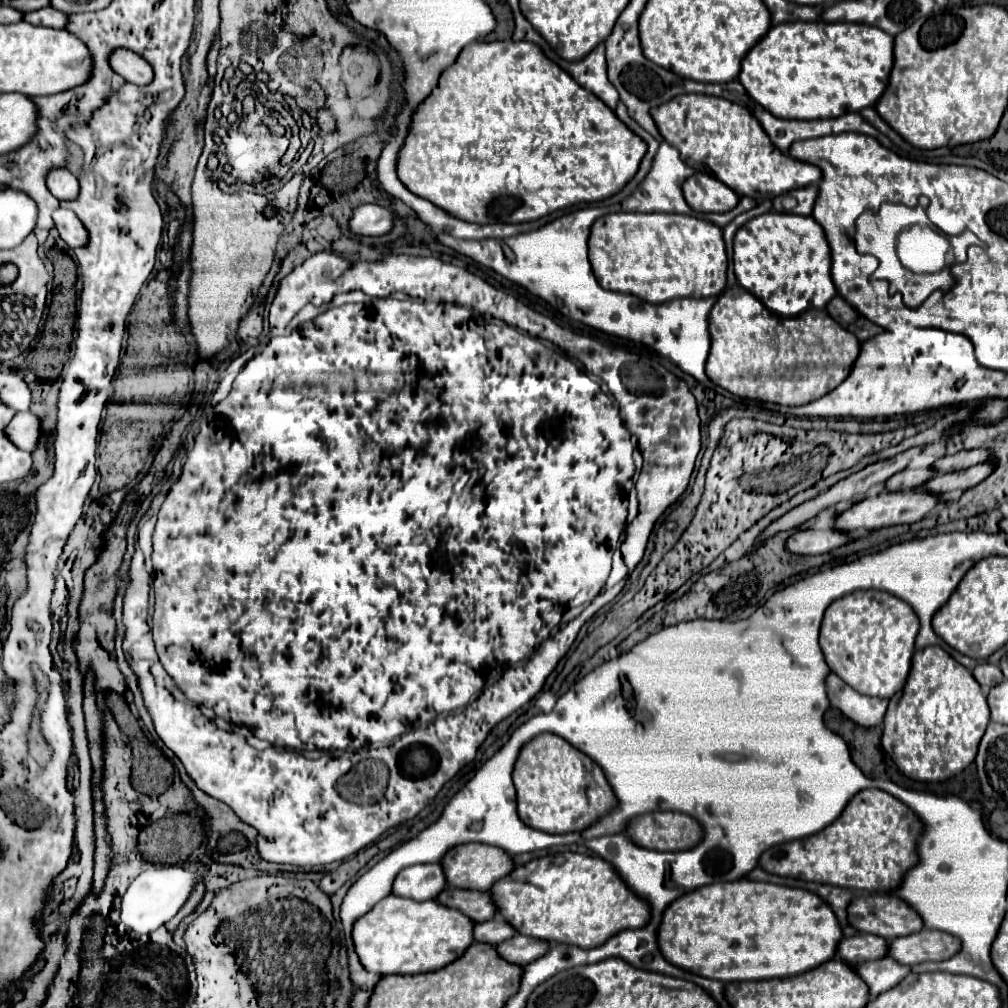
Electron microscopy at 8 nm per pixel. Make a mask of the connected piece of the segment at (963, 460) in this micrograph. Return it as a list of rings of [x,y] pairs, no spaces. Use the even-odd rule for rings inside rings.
[[[970,449],[970,451],[960,451],[952,457],[942,457],[934,463],[938,473],[948,473],[948,471],[958,471],[982,461],[990,459],[990,451],[988,449]]]

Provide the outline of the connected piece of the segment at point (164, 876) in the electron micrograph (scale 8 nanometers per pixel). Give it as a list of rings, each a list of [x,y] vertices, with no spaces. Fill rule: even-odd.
[[[156,865],[144,873],[140,873],[128,891],[122,897],[122,915],[120,919],[136,933],[150,933],[158,927],[172,921],[172,917],[178,915],[178,911],[186,905],[196,885],[202,885],[204,877],[196,869],[178,867],[178,865]],[[156,899],[156,907],[152,907]]]

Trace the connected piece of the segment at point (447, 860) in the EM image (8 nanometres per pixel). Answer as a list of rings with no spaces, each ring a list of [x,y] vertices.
[[[466,843],[452,849],[442,859],[442,865],[448,885],[490,891],[492,883],[512,873],[514,859],[500,847],[486,843]]]

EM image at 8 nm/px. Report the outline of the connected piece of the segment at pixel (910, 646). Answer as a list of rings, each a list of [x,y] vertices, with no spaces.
[[[854,591],[836,599],[824,613],[820,647],[828,667],[852,689],[872,697],[892,697],[910,673],[920,621],[914,609],[886,591]]]

